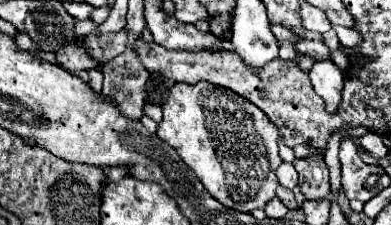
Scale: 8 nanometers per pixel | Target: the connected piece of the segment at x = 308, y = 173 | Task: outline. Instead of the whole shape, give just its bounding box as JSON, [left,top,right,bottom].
[294,144,330,200]

